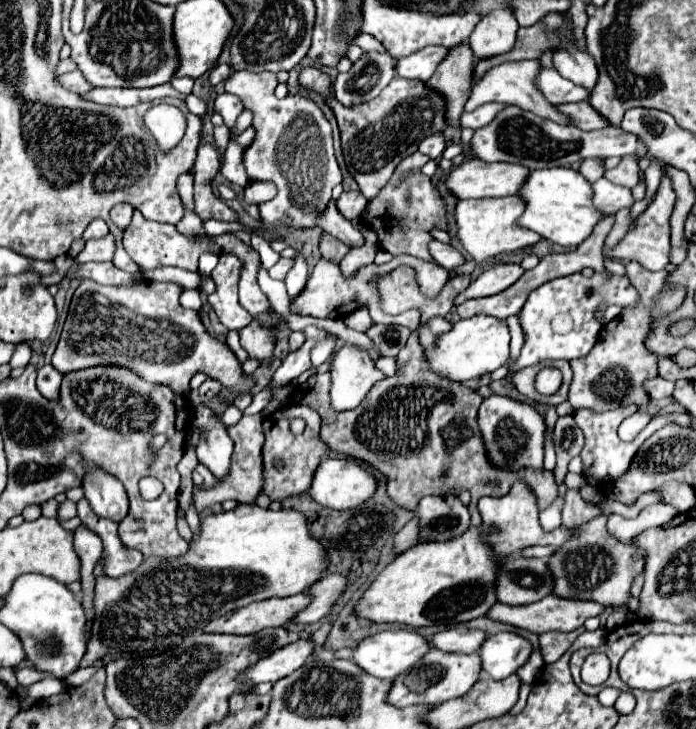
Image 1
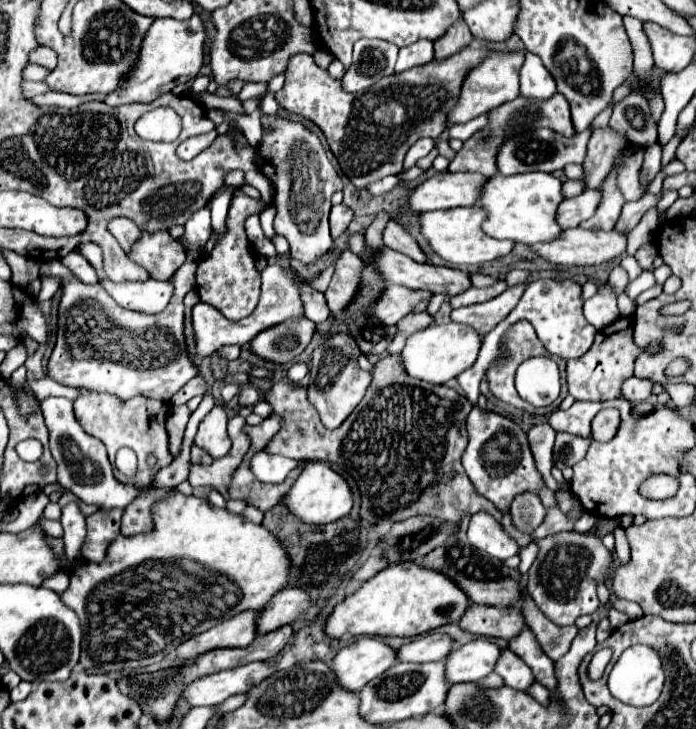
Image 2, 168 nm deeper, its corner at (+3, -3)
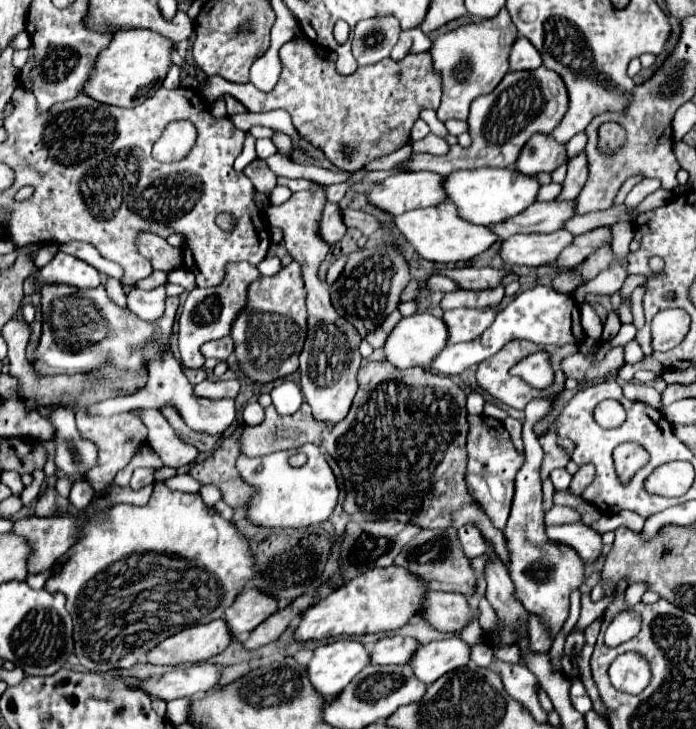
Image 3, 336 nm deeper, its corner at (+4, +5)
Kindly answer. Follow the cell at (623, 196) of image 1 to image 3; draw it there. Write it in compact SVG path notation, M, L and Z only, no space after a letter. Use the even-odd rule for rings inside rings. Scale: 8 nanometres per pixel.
M551 200L551 202L535 202L535 206L531 206L529 210L525 210L523 214L519 214L519 218L511 218L511 222L503 222L503 226L489 226L491 230L495 230L495 234L499 234L501 240L507 240L513 234L519 232L555 232L559 228L565 226L565 222L569 218L573 218L575 212L575 204L577 200Z

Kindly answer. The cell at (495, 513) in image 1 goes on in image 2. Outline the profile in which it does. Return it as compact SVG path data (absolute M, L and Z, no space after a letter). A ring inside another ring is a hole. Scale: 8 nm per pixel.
M478 512L470 518L468 542L498 560L506 560L518 552L518 544L486 512Z

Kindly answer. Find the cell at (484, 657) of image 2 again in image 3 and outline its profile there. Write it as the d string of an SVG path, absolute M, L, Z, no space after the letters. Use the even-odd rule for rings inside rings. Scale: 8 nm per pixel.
M451 636L445 640L419 646L415 658L411 660L411 666L417 678L431 684L445 672L467 666L469 660L471 660L471 646L457 636Z

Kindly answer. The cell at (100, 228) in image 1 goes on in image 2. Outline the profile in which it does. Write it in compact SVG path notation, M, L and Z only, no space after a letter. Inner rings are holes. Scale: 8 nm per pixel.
M92 242L81 244L78 251L82 254L96 270L98 279L106 278L103 270L103 257L100 247Z

